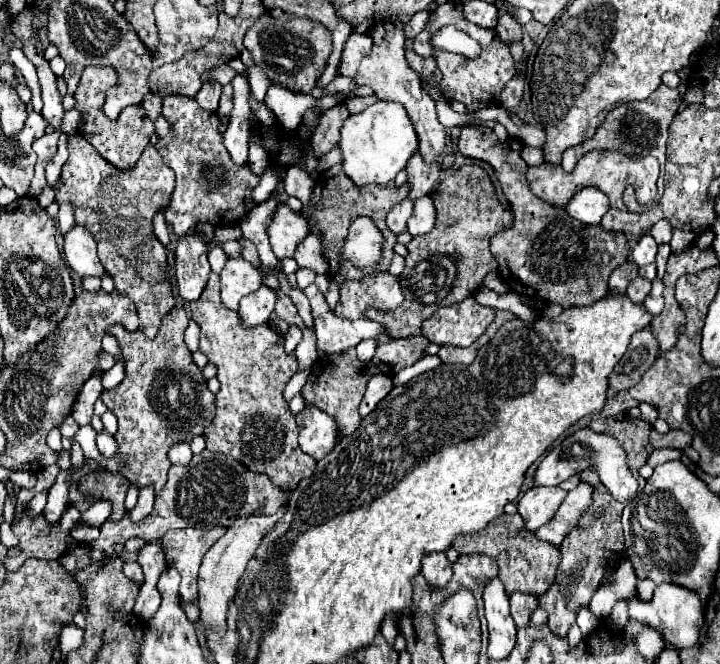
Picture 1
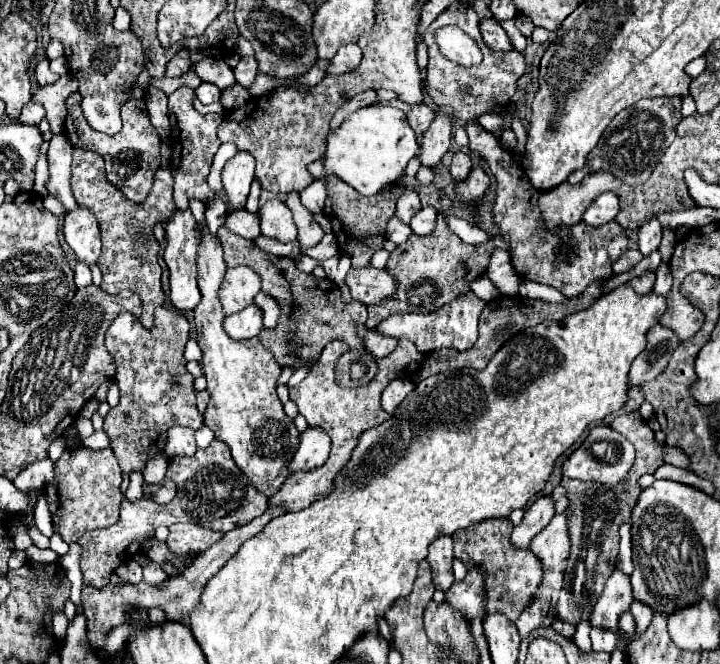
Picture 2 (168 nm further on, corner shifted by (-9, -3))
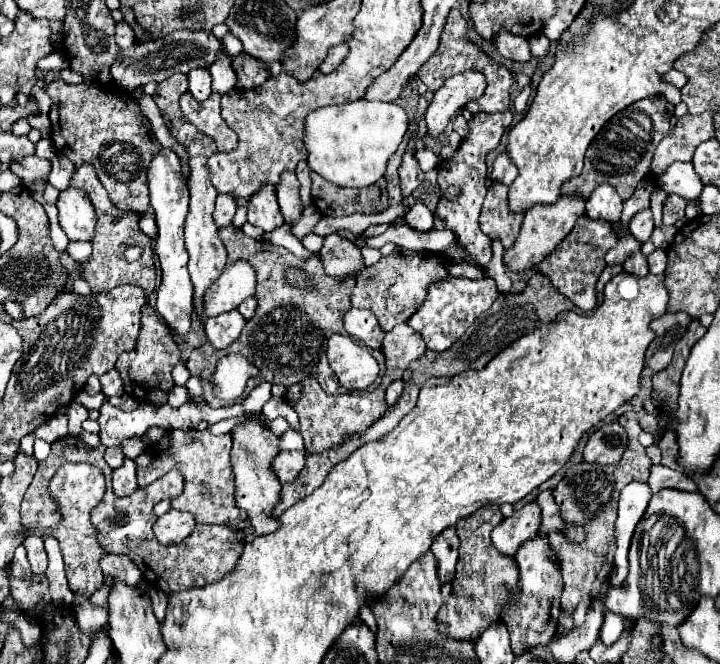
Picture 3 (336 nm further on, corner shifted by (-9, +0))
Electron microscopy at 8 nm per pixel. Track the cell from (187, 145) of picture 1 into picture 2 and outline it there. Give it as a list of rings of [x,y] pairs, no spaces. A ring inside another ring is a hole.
[[[179,86],[173,94],[169,94],[169,120],[171,120],[171,172],[175,178],[173,184],[173,200],[179,210],[189,208],[189,198],[199,198],[203,202],[211,202],[215,192],[207,184],[207,174],[211,170],[211,160],[221,146],[217,138],[217,126],[221,124],[221,114],[201,116],[193,108],[193,88]]]

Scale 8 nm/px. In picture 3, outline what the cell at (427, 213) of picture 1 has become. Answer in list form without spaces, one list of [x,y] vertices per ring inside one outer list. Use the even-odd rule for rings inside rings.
[[[415,203],[407,211],[405,221],[415,231],[429,231],[429,229],[433,229],[433,213],[423,203]]]

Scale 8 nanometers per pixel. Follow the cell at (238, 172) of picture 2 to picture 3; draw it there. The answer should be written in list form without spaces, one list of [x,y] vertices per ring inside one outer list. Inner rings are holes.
[[[219,195],[217,197],[217,207],[215,207],[215,223],[217,227],[223,227],[223,225],[229,225],[233,221],[233,215],[237,211],[237,199],[233,195]]]

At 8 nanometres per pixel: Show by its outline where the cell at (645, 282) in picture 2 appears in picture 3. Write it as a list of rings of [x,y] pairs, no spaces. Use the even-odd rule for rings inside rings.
[[[639,251],[639,253],[635,253],[635,255],[631,255],[627,261],[625,261],[625,271],[627,273],[631,273],[631,275],[635,275],[635,277],[645,277],[647,273],[649,273],[649,265],[647,265],[647,259],[643,257],[643,253]]]

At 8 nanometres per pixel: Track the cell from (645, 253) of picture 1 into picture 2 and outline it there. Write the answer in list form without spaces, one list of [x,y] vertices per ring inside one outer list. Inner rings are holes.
[[[655,218],[641,224],[641,228],[639,228],[639,250],[643,256],[649,256],[653,250],[659,248],[661,232],[663,232],[663,228],[661,228],[659,220],[655,220]]]

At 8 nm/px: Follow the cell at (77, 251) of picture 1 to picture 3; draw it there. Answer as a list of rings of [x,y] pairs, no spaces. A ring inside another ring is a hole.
[[[65,189],[57,199],[59,225],[71,241],[91,241],[95,233],[95,209],[79,189]]]

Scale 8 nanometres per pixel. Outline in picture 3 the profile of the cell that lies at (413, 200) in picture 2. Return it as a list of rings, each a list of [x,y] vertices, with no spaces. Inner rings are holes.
[[[413,153],[403,155],[403,163],[399,167],[399,177],[401,177],[401,193],[403,197],[409,197],[423,181],[423,171],[419,169]]]

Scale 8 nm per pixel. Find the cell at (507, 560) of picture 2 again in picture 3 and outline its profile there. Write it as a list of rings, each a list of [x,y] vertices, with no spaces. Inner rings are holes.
[[[485,505],[457,521],[455,529],[459,535],[459,561],[453,581],[453,593],[445,599],[443,607],[439,609],[439,621],[443,621],[449,629],[449,635],[455,639],[469,639],[475,641],[483,629],[495,625],[501,617],[501,609],[511,605],[517,599],[519,585],[517,585],[517,563],[513,557],[505,557],[497,553],[495,545],[491,543],[491,531],[503,519],[499,505]]]

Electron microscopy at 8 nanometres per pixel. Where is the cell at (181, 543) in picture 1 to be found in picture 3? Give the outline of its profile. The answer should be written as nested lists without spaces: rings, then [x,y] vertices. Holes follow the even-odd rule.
[[[171,509],[169,513],[165,513],[157,519],[157,523],[153,525],[153,531],[155,531],[155,537],[163,545],[175,545],[175,543],[181,543],[183,539],[187,539],[195,525],[197,525],[197,521],[191,513]]]

